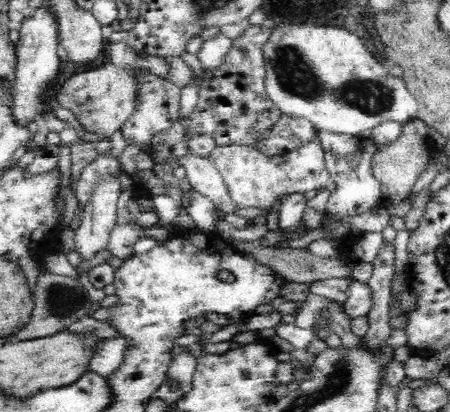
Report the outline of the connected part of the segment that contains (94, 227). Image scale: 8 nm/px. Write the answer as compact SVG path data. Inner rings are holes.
M107 172L99 187L83 205L81 224L74 230L74 245L82 262L107 249L111 231L115 227L120 181L117 174Z

